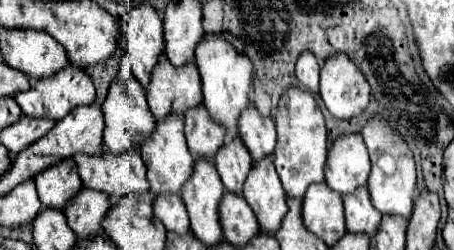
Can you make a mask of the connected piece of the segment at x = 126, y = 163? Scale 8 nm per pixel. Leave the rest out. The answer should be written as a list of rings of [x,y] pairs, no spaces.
[[[129,150],[121,156],[105,152],[101,158],[79,154],[73,160],[77,162],[77,172],[83,180],[83,186],[87,186],[91,190],[97,190],[97,192],[105,192],[113,202],[117,202],[119,198],[129,196],[129,194],[143,196],[145,192],[149,192],[149,184],[147,184],[147,176],[145,176],[145,164],[143,164],[137,150]]]

